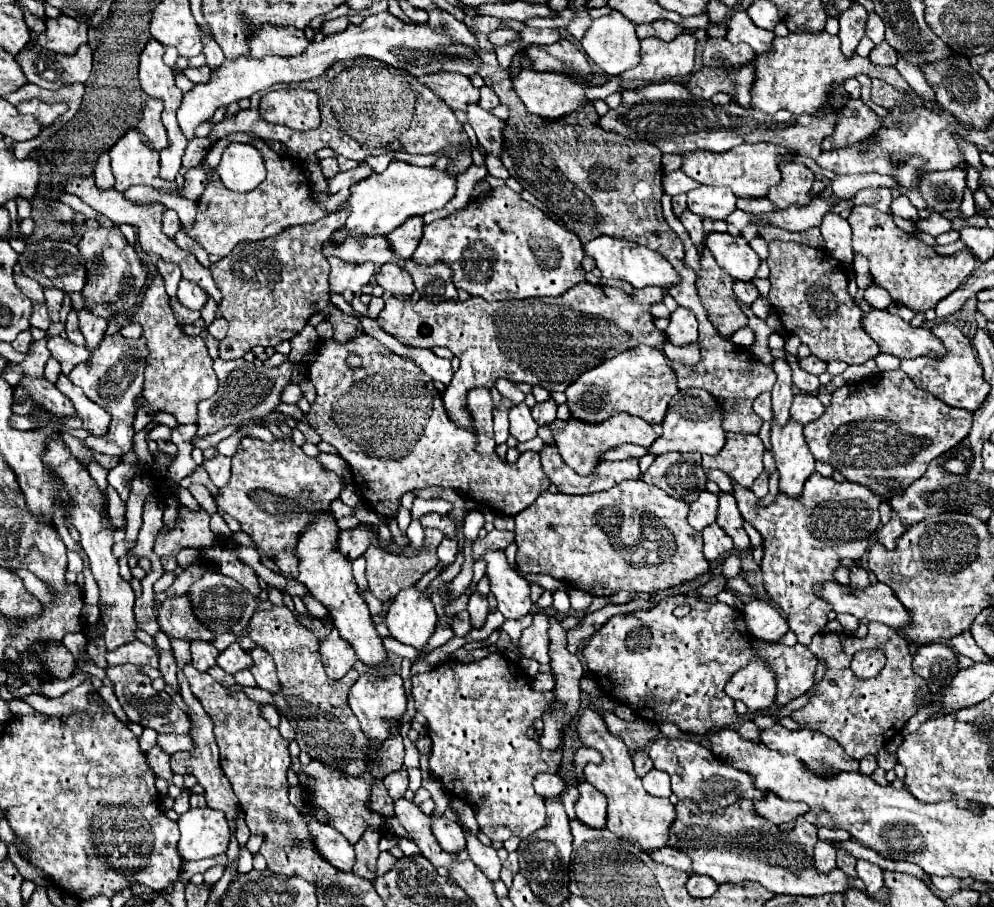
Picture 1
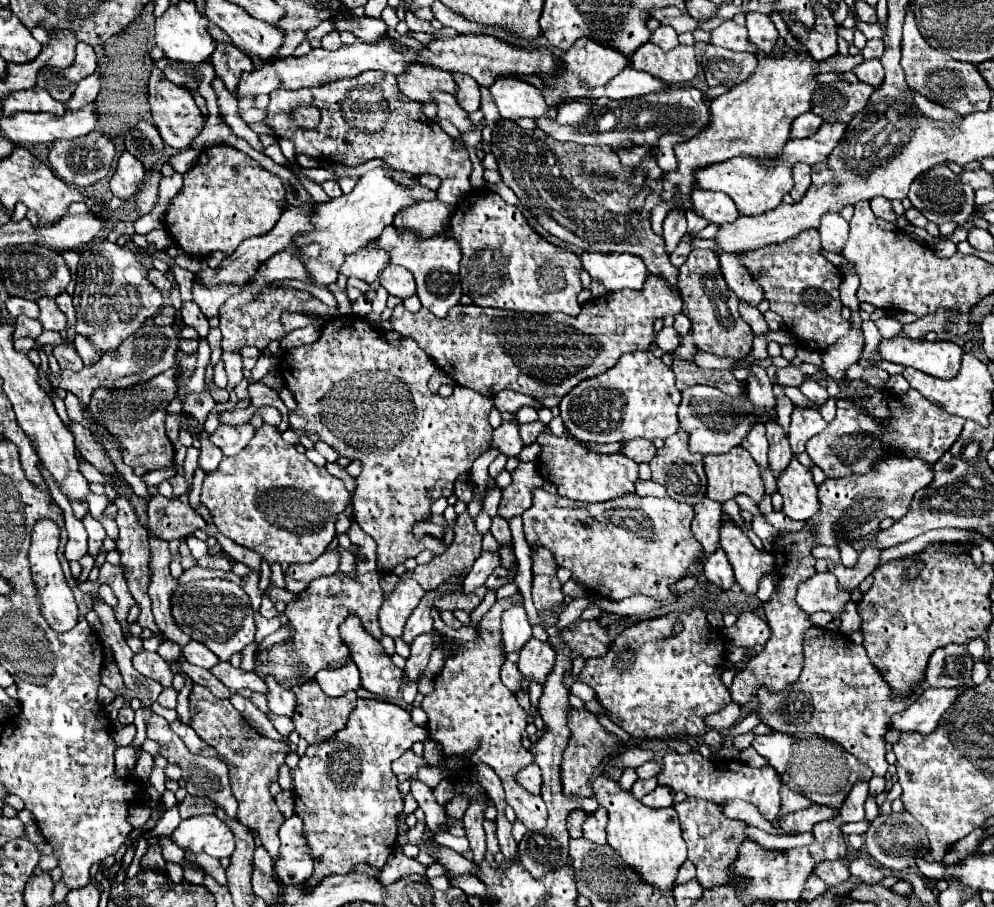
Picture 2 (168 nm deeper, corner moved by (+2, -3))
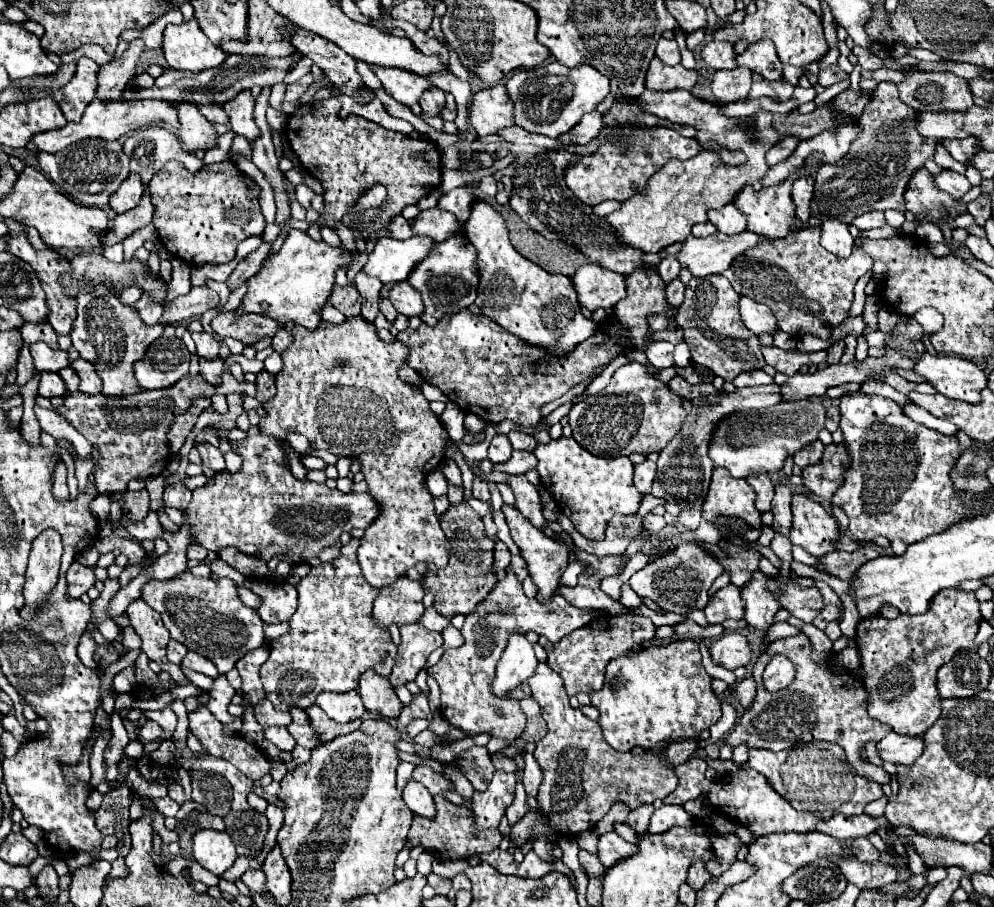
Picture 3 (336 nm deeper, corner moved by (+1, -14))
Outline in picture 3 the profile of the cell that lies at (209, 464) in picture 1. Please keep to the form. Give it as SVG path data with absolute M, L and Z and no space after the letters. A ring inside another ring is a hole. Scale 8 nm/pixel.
M197 443L197 451L199 451L205 465L209 465L209 467L213 467L217 471L225 469L225 459L223 459L221 451L217 447L213 447L211 443Z

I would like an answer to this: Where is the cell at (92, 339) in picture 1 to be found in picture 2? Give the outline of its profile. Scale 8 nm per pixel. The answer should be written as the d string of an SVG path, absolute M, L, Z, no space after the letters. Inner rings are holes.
M78 334L76 340L74 340L74 348L76 348L76 352L82 356L82 360L84 360L86 366L100 360L98 348L96 348L90 340L86 340L86 336L80 336L80 334Z

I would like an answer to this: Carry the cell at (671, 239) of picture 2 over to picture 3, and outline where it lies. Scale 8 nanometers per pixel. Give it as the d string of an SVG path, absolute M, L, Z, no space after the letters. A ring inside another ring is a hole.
M665 257L665 259L661 259L661 263L657 265L657 273L659 273L659 277L663 279L665 285L669 285L669 283L679 275L679 271L681 271L681 267L679 267L677 257Z

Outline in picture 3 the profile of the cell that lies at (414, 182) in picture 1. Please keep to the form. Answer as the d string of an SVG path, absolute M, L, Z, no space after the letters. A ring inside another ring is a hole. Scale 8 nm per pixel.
M293 229L281 249L275 251L269 261L265 261L263 269L247 281L249 289L237 311L237 317L255 313L271 317L283 325L293 321L295 325L303 325L313 331L321 323L321 309L331 295L337 267L343 263L349 267L351 261L353 255L347 249L335 249L325 241L315 243L307 233Z

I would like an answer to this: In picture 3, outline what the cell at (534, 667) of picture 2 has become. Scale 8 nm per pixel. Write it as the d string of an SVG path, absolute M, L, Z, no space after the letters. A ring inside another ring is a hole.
M547 663L537 665L537 673L529 679L529 687L533 691L533 699L541 707L541 717L549 727L549 733L535 745L533 751L543 771L537 803L539 811L549 819L557 833L575 837L581 831L591 831L603 815L607 815L615 801L625 803L629 809L637 809L643 803L665 799L671 791L675 791L675 767L665 761L665 755L657 749L633 755L609 747L599 723L569 705L569 695L563 691L563 679L559 679Z

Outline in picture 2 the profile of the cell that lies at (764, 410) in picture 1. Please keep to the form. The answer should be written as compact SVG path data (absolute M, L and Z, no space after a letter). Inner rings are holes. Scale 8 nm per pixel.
M752 366L750 368L750 378L746 380L746 388L748 388L748 398L752 400L752 404L756 408L774 408L774 392L772 392L772 382L766 376L766 370L760 366Z

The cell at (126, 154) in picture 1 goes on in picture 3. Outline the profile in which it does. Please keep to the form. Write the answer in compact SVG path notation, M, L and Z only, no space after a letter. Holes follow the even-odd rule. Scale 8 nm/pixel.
M131 173L125 181L123 181L123 187L119 187L119 191L115 191L115 195L111 195L109 199L109 207L119 215L119 213L125 213L129 209L133 209L141 197L143 197L143 183L139 179L139 175Z

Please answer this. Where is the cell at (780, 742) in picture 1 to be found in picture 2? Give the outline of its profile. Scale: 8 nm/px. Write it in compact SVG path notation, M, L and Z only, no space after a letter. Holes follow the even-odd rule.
M770 732L766 736L756 736L752 746L758 754L768 758L770 766L780 774L780 778L788 784L790 790L814 800L816 804L840 808L856 780L872 778L870 768L860 764L854 756L850 756L850 752L846 752L834 740L822 738L818 734Z

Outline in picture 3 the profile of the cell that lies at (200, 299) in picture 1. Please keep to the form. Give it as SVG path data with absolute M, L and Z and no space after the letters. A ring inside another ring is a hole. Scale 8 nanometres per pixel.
M193 333L193 341L197 345L197 355L203 359L217 359L219 357L219 341L213 339L209 333Z

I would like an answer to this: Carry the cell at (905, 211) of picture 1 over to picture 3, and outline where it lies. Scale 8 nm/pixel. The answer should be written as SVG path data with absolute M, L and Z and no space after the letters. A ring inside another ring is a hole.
M871 211L871 213L863 213L861 217L857 217L851 225L855 225L859 231L873 229L873 227L883 227L885 225L885 217L883 217L881 211Z

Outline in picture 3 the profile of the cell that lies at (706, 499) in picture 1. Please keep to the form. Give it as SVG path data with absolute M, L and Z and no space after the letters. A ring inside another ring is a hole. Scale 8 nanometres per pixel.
M695 541L679 545L675 551L671 551L663 559L659 557L653 563L649 563L645 569L637 571L629 579L631 589L637 595L655 601L663 611L683 613L679 611L681 607L683 609L705 609L709 601L709 589L713 581L723 573L723 567L719 567L719 563L715 563L715 559L711 559L707 551L703 553L701 549L703 547L695 547Z

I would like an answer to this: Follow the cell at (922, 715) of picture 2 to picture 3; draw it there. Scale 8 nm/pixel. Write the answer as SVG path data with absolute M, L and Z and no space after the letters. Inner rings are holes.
M893 731L877 743L877 753L887 763L901 763L911 767L923 753L923 739L909 739L907 735L895 735Z

